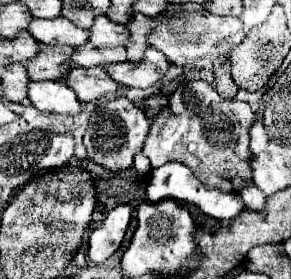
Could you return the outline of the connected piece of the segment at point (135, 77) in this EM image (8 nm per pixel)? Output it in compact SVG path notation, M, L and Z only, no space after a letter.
M147 47L145 57L137 63L107 63L103 69L107 71L107 75L127 87L137 87L137 89L147 89L155 83L159 83L159 79L165 75L167 67L171 63L167 61L165 55L161 55L161 51L157 51L155 47Z

